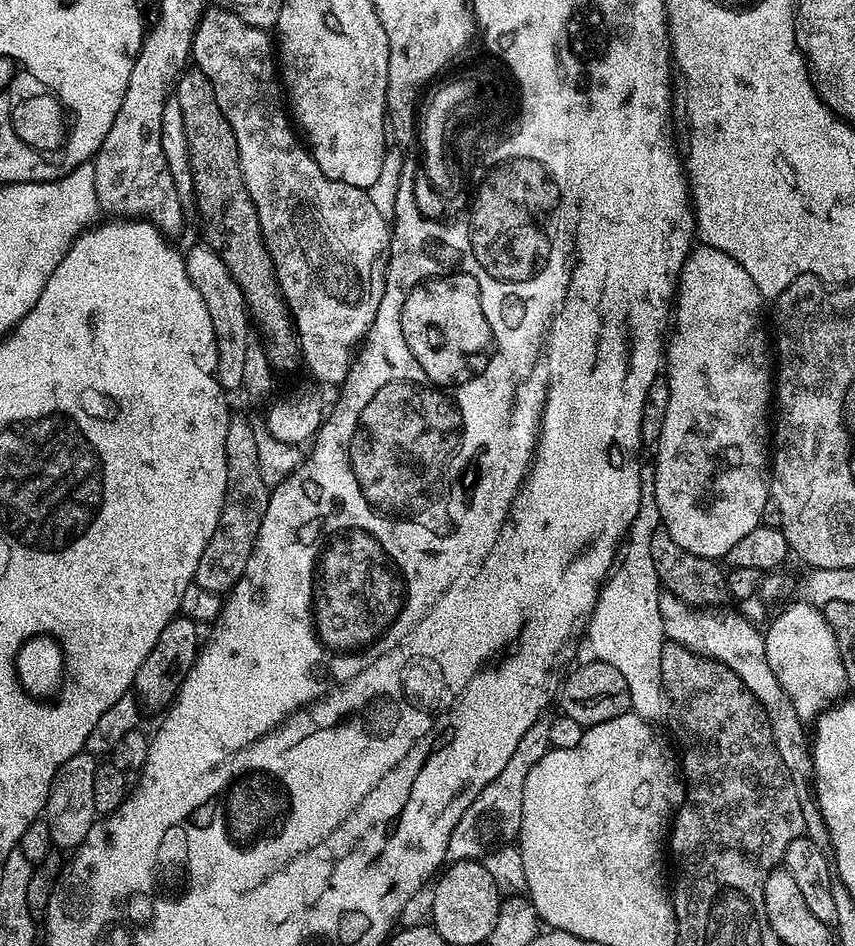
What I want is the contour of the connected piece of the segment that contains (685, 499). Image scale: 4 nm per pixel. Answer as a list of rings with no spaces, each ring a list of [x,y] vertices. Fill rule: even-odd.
[[[705,243],[693,247],[680,275],[680,283],[674,301],[674,331],[666,344],[666,379],[670,386],[670,403],[666,406],[666,422],[662,422],[662,434],[654,445],[654,451],[656,451],[654,490],[660,511],[660,523],[668,531],[670,538],[674,538],[674,542],[678,542],[678,546],[682,546],[682,550],[690,550],[690,554],[698,554],[715,561],[727,557],[733,546],[737,542],[742,542],[742,537],[745,534],[750,534],[750,530],[754,530],[761,524],[762,509],[766,507],[766,502],[770,499],[770,405],[774,400],[774,360],[770,355],[769,337],[768,340],[764,337],[764,328],[760,325],[760,303],[762,303],[762,297],[758,286],[754,286],[754,278],[750,278],[750,274],[746,274],[746,270],[742,270],[742,266],[738,266],[738,262],[734,262],[734,258],[730,258],[730,254],[717,248],[711,248],[709,244]],[[686,448],[700,448],[698,450],[700,464],[674,464],[676,456],[680,456],[680,452]],[[724,448],[726,448],[726,456],[732,458],[738,454],[744,458],[742,468],[734,470],[732,474],[724,474],[720,470],[722,464],[718,460],[724,458]],[[676,468],[692,468],[692,474],[676,476],[676,474],[672,474],[672,472],[676,472]]]

